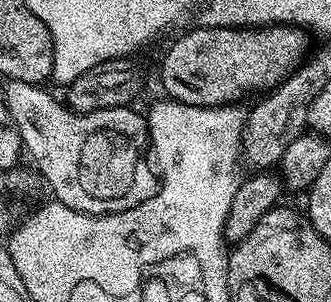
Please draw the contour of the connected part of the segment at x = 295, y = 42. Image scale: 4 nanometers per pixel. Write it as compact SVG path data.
M271 24L269 26L247 26L245 28L200 28L191 27L183 36L170 44L162 56L162 88L171 101L188 106L211 108L217 104L233 104L241 101L245 92L265 93L277 88L298 65L307 59L307 29L293 24Z

